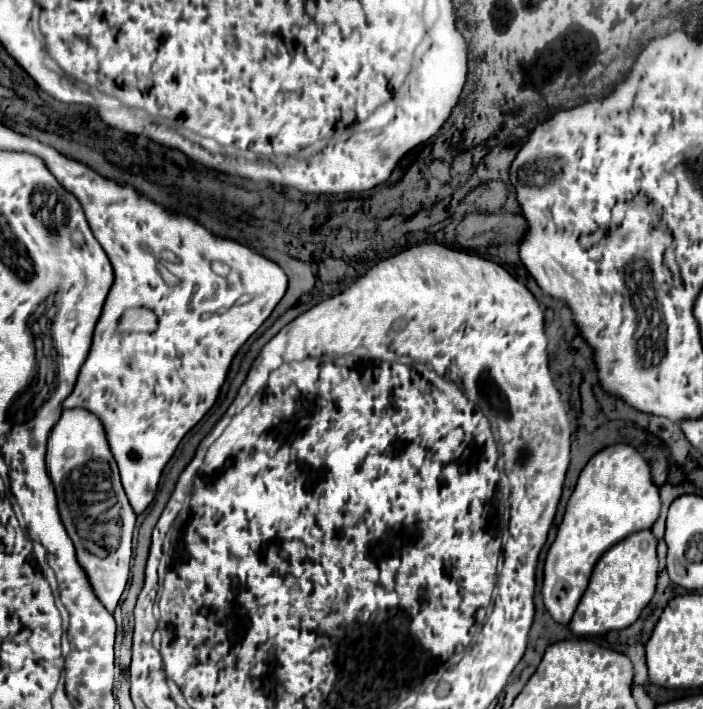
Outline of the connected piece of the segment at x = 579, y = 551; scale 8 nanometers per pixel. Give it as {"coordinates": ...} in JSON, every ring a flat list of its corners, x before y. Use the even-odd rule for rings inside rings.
{"coordinates":[[613,444,613,448,601,448,601,452,595,452,579,474,567,512,557,530,557,538,547,552,543,598,549,614,557,622,569,624,601,554,633,532,651,530,659,512,659,488,651,480,649,464,633,446]]}

